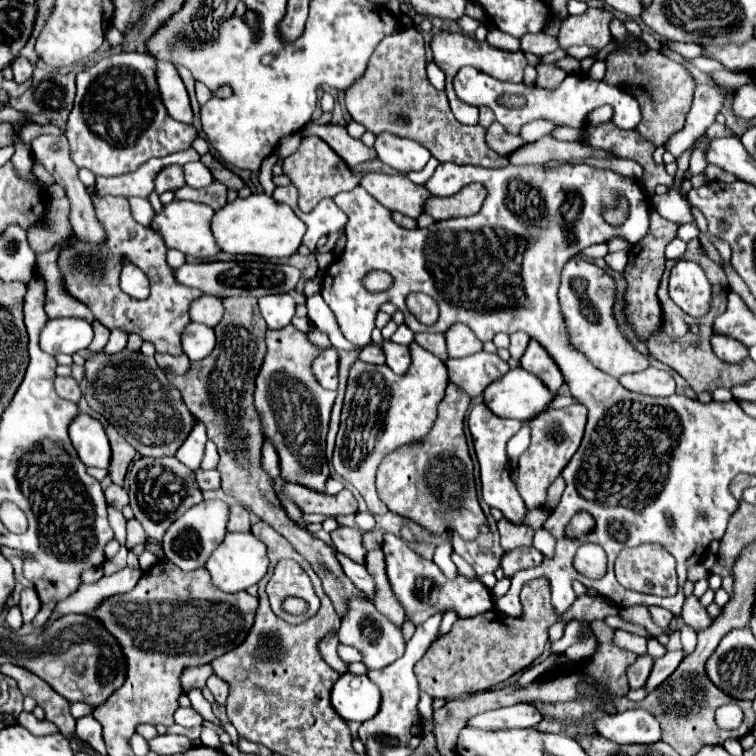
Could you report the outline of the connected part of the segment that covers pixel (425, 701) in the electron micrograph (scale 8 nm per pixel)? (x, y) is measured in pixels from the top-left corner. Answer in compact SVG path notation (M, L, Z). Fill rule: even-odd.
M422 693L422 701L420 701L420 717L422 721L430 721L433 717L433 699L426 695L426 693Z

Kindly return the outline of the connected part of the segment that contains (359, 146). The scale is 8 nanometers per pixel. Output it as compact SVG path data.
M310 121L308 125L304 125L304 129L300 133L302 135L316 135L322 141L326 141L350 167L376 157L374 149L366 147L360 139L350 137L350 133L346 131L344 125L334 125L334 123L320 125L320 123Z

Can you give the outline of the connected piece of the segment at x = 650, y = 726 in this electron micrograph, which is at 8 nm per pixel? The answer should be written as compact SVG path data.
M644 709L604 715L596 721L596 729L602 737L618 745L650 745L660 739L658 721Z

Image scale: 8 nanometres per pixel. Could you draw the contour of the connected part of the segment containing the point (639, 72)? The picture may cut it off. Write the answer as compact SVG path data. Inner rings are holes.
M632 33L626 35L624 43L620 43L616 37L612 37L612 41L614 51L610 51L610 55L606 57L606 75L602 81L624 89L640 103L642 121L636 125L636 131L658 147L668 139L668 135L682 129L694 97L694 77L684 65L670 61L654 49L640 53L640 39Z

